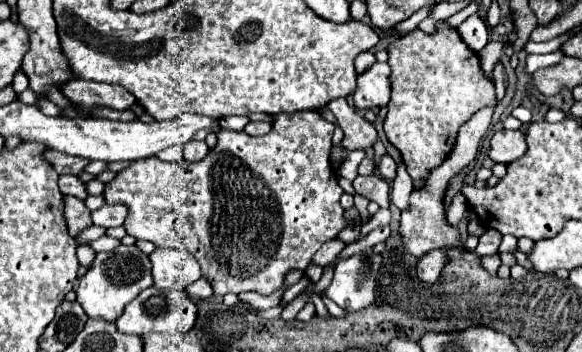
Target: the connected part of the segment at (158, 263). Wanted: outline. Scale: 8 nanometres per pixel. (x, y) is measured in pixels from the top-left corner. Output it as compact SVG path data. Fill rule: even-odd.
M155 249L149 255L153 263L153 285L159 289L185 289L201 277L199 263L181 249Z

